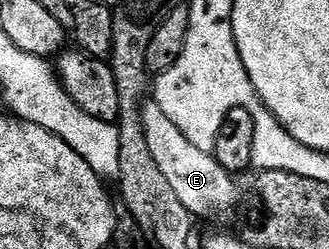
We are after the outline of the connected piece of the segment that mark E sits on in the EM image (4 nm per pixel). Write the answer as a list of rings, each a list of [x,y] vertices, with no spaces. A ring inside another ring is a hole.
[[[153,100],[147,101],[142,107],[142,120],[148,147],[159,169],[173,187],[177,197],[189,210],[193,217],[208,214],[224,214],[230,211],[240,198],[240,190],[233,175],[214,158],[213,154],[201,152],[168,116],[164,116],[164,108]]]

